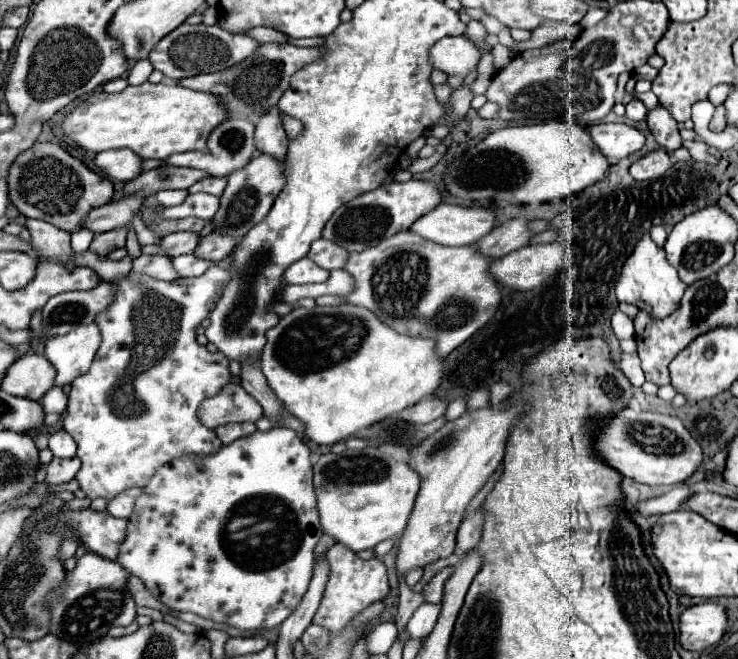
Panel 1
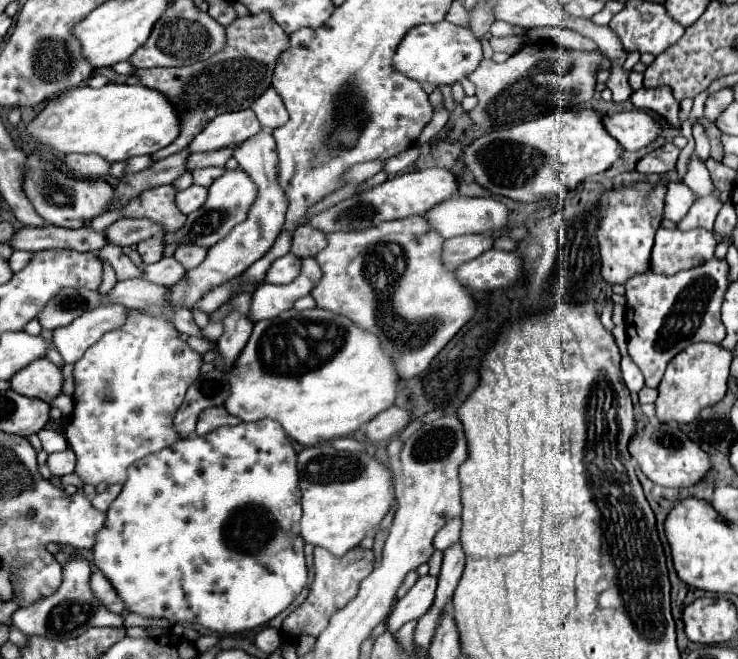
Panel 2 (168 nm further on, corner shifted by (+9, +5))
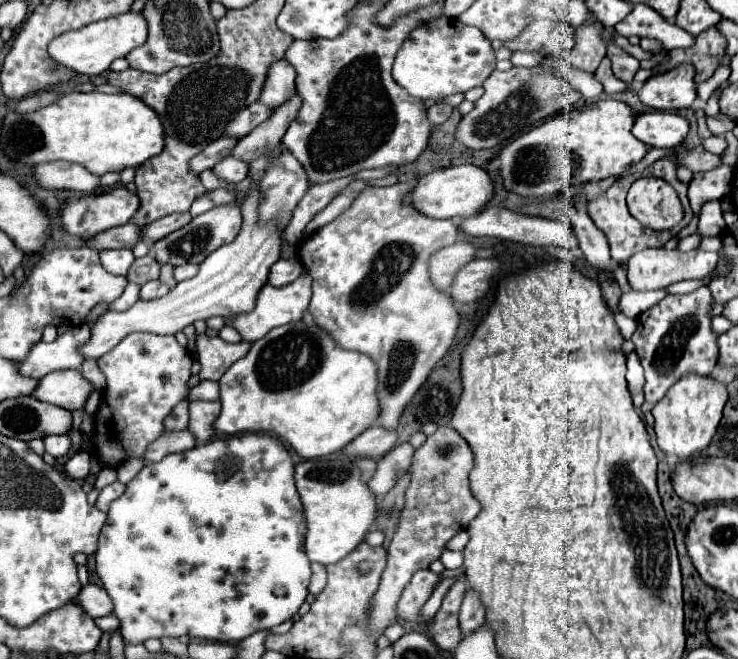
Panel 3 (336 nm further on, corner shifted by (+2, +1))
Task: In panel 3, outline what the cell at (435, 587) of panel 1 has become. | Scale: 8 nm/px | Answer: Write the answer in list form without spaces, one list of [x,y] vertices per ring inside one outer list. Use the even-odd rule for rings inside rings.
[[[443,551],[439,561],[445,565],[445,569],[459,569],[463,567],[463,553],[461,551]]]

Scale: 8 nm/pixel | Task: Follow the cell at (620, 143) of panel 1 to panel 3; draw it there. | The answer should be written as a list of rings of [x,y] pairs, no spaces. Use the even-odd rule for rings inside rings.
[[[641,113],[635,117],[631,133],[649,147],[665,149],[679,145],[689,131],[689,121],[677,113]]]

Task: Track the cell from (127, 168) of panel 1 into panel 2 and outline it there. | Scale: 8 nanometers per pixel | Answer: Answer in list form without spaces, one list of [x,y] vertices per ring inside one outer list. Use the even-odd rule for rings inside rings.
[[[66,155],[64,165],[76,175],[76,177],[106,177],[110,163],[104,161],[98,155]]]

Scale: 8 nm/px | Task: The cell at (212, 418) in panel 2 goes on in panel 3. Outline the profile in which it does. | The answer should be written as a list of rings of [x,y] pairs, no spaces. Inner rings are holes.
[[[197,401],[189,405],[189,429],[195,433],[199,443],[207,443],[215,437],[215,427],[213,421],[219,417],[221,411],[221,403],[213,401],[213,403],[205,403],[205,401]]]

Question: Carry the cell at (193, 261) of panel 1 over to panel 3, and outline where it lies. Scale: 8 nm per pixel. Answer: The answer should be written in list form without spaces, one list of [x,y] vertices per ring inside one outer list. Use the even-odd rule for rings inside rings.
[[[155,279],[155,281],[149,281],[141,287],[141,299],[157,299],[157,297],[167,295],[169,291],[171,291],[171,287],[167,287],[159,279]]]

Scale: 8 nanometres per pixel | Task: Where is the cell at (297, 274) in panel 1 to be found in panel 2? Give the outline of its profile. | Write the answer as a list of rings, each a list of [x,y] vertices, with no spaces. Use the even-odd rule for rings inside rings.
[[[288,253],[270,265],[264,281],[266,283],[280,283],[280,285],[290,283],[298,277],[298,271],[300,271],[300,259],[292,253]]]

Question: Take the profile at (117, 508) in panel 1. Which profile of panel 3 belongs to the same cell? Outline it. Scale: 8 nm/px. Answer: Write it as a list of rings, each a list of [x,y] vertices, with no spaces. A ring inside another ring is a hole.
[[[115,481],[115,483],[107,485],[107,487],[99,493],[95,507],[97,507],[99,511],[103,511],[103,513],[105,513],[105,511],[109,511],[111,501],[113,501],[113,499],[117,499],[119,495],[123,495],[123,491],[125,491],[125,485],[123,485],[123,483],[119,483],[119,481]]]

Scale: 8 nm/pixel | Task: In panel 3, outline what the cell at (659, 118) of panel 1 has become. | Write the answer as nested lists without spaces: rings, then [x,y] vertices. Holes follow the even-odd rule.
[[[675,67],[669,73],[653,75],[639,89],[637,95],[641,103],[659,111],[687,109],[697,97],[693,83],[693,67]]]

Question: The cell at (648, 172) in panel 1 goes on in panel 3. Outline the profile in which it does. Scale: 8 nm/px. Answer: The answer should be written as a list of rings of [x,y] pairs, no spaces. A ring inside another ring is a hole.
[[[697,145],[697,147],[689,149],[685,155],[675,157],[675,165],[677,167],[685,165],[689,171],[699,173],[699,171],[709,171],[709,169],[721,165],[721,161],[719,161],[719,155],[713,155],[713,153],[705,151],[701,145]]]

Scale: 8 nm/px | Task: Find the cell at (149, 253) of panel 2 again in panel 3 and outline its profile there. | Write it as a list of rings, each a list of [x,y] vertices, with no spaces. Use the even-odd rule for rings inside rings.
[[[145,255],[141,259],[135,259],[135,263],[127,275],[129,281],[135,281],[139,285],[143,285],[151,279],[157,279],[157,277],[159,277],[159,263],[153,255]]]

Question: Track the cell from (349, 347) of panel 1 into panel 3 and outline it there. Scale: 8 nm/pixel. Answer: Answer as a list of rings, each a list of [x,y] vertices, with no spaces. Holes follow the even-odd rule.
[[[295,321],[251,343],[249,353],[219,379],[223,411],[215,421],[221,433],[271,431],[289,441],[303,459],[343,449],[369,429],[379,413],[377,365],[359,351],[345,351],[319,325]]]

